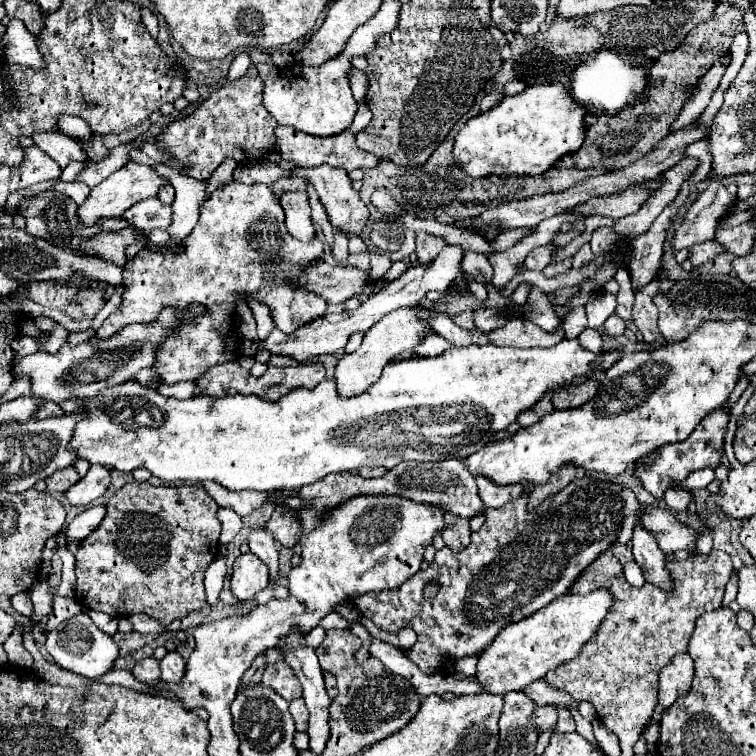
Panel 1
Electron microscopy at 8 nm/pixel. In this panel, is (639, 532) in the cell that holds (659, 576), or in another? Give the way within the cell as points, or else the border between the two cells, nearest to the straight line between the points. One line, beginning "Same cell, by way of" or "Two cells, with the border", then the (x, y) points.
Same cell, by way of (650, 557)

